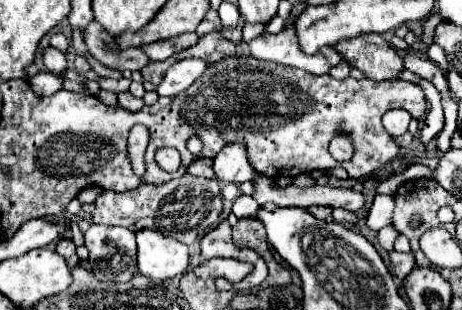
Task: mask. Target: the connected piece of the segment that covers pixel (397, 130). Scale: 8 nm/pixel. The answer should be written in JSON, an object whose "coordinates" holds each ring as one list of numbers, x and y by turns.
{"coordinates":[[389,110,383,114,383,126,391,136,403,136,411,122,411,114,407,110]]}

